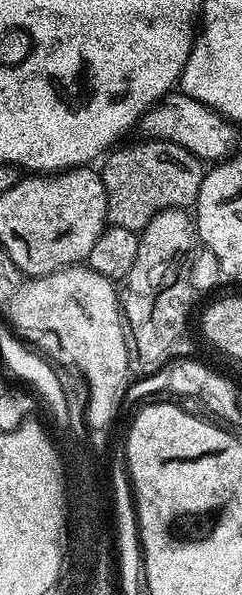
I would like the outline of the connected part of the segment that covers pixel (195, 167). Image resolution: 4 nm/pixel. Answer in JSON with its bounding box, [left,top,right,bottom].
[100,139,204,231]

